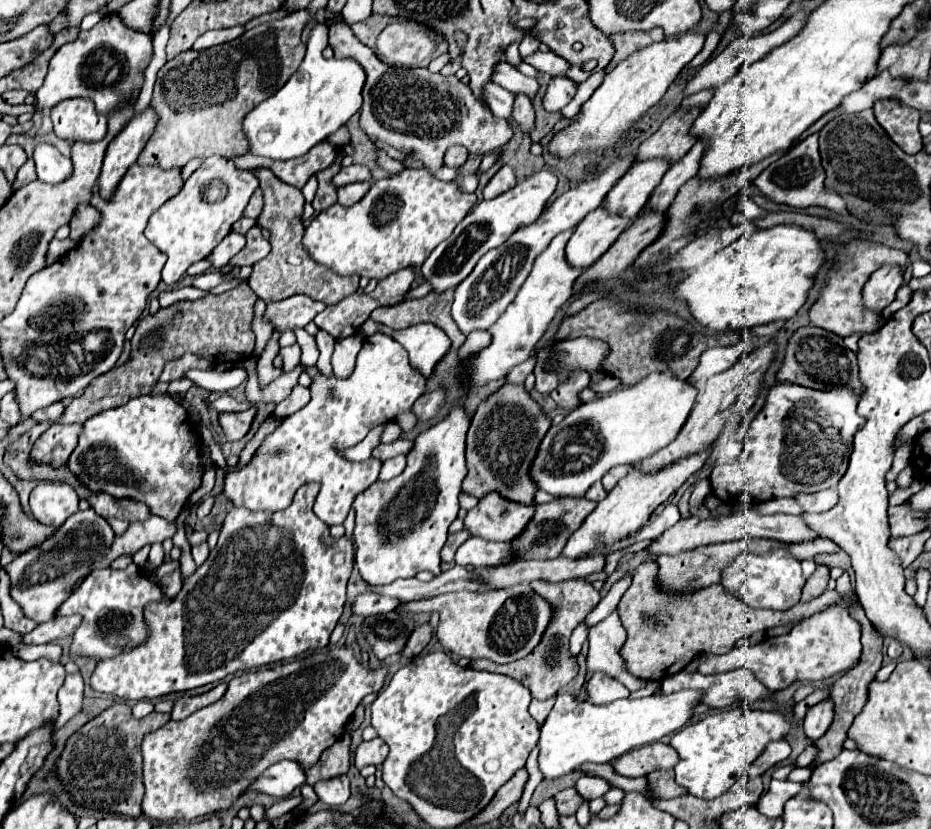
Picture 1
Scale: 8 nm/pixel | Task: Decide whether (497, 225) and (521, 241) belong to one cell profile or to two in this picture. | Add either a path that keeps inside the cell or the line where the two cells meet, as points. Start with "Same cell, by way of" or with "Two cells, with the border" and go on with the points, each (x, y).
Two cells, with the border (455, 288), (471, 274), (471, 271), (483, 255), (486, 255), (491, 249), (503, 245), (519, 229), (538, 221), (544, 208), (551, 202)

